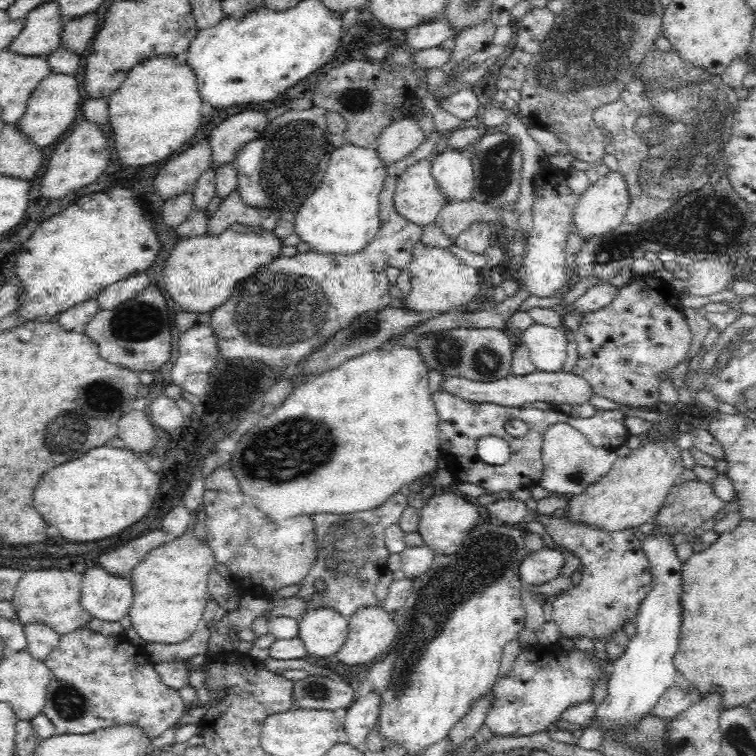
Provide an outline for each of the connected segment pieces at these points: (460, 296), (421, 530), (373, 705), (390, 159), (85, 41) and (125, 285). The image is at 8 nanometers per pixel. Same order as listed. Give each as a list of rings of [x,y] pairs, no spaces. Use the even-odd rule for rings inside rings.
[[[418,239],[412,245],[411,253],[410,262],[405,268],[410,281],[410,291],[400,301],[406,309],[416,312],[424,310],[446,312],[452,306],[466,306],[480,292],[478,271],[473,267],[470,270],[470,267],[450,249],[438,245],[424,245],[424,241]]]
[[[452,491],[433,494],[420,511],[417,533],[436,555],[448,556],[458,552],[464,538],[480,523],[478,507],[470,503],[467,498],[457,496]]]
[[[369,691],[365,696],[358,696],[347,709],[344,730],[349,734],[349,743],[358,746],[365,744],[366,735],[377,723],[381,700],[376,691]]]
[[[405,116],[380,134],[374,149],[378,149],[387,166],[393,166],[397,160],[408,156],[425,140],[426,134],[424,128],[420,127],[420,120],[409,120]]]
[[[89,12],[76,18],[68,18],[62,28],[63,44],[76,52],[83,55],[87,50],[98,32],[98,14]]]
[[[147,271],[135,272],[111,284],[100,292],[96,298],[100,309],[111,309],[125,300],[134,298],[134,296],[144,292],[148,287],[156,285],[156,280],[152,282],[150,278],[152,277],[148,275]]]

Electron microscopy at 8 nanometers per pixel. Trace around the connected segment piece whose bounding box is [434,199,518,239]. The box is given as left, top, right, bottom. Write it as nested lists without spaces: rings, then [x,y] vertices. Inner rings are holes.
[[[471,199],[462,200],[449,205],[446,204],[440,210],[434,223],[438,227],[442,227],[442,231],[446,235],[456,239],[466,228],[470,228],[472,224],[478,224],[478,222],[492,224],[492,222],[500,219],[500,221],[504,221],[504,226],[507,228],[516,228],[518,220],[514,217],[513,209],[507,212],[507,210],[497,210],[491,204],[478,204]]]

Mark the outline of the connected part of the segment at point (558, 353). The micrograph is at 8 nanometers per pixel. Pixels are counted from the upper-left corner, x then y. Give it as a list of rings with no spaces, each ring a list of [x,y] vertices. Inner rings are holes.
[[[534,323],[522,335],[522,344],[530,351],[537,370],[556,372],[566,360],[566,337],[561,328]]]

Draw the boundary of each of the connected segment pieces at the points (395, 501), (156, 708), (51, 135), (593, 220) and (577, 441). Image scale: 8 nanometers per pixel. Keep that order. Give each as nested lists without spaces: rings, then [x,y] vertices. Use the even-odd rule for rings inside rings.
[[[398,492],[388,496],[379,507],[372,510],[312,515],[316,528],[317,560],[308,576],[301,581],[303,588],[297,596],[308,605],[307,610],[328,607],[349,618],[357,609],[381,606],[381,601],[375,596],[375,587],[380,575],[387,569],[390,556],[384,545],[384,534],[390,526],[398,523],[407,506],[406,496]],[[316,582],[324,585],[322,596],[317,594]]]
[[[86,627],[61,635],[60,644],[48,653],[45,664],[53,673],[46,688],[46,704],[42,712],[52,721],[58,735],[83,735],[108,727],[128,723],[140,727],[143,734],[154,739],[170,725],[188,714],[191,706],[184,702],[180,691],[171,689],[157,675],[155,666],[148,662],[144,645],[131,643],[125,633],[106,636]]]
[[[52,72],[40,82],[32,96],[28,98],[28,109],[17,123],[17,130],[28,138],[33,146],[44,147],[56,142],[68,128],[73,126],[80,107],[83,105],[83,96],[80,95],[80,82],[72,74],[57,74]]]
[[[611,170],[604,177],[586,189],[573,208],[573,228],[579,230],[580,238],[588,240],[596,235],[604,235],[623,222],[629,208],[629,191],[620,170]]]
[[[564,422],[551,424],[544,434],[542,444],[544,472],[538,485],[546,490],[552,490],[555,494],[578,495],[606,476],[616,459],[614,450],[592,445],[581,432],[569,424]]]

